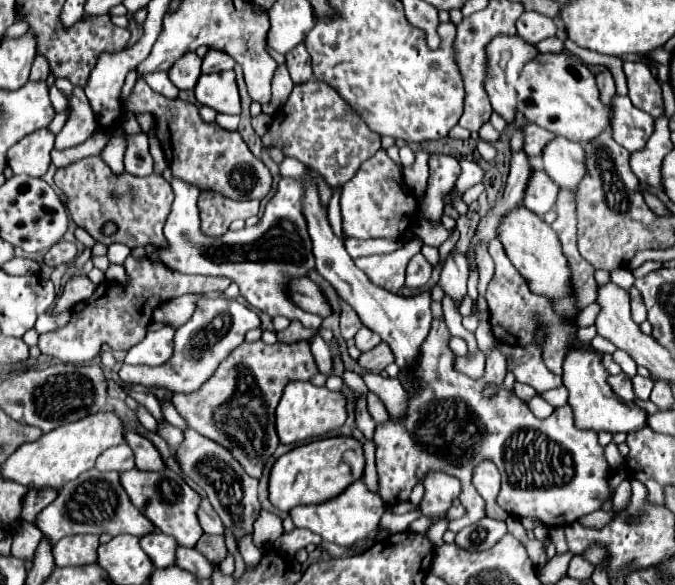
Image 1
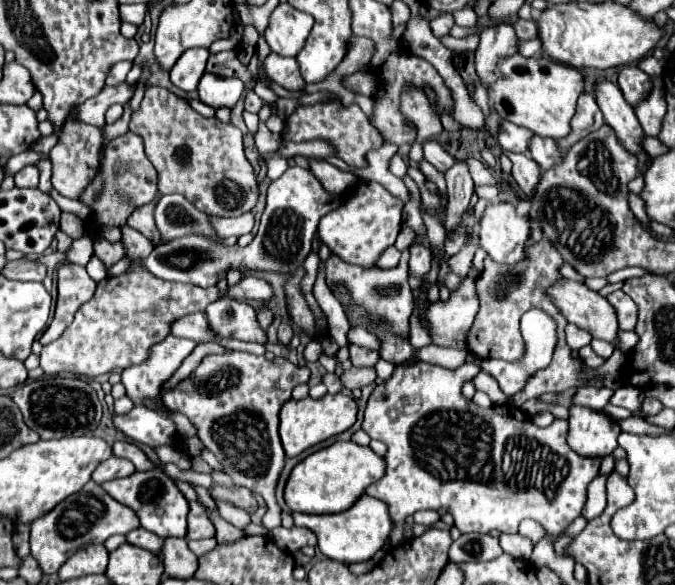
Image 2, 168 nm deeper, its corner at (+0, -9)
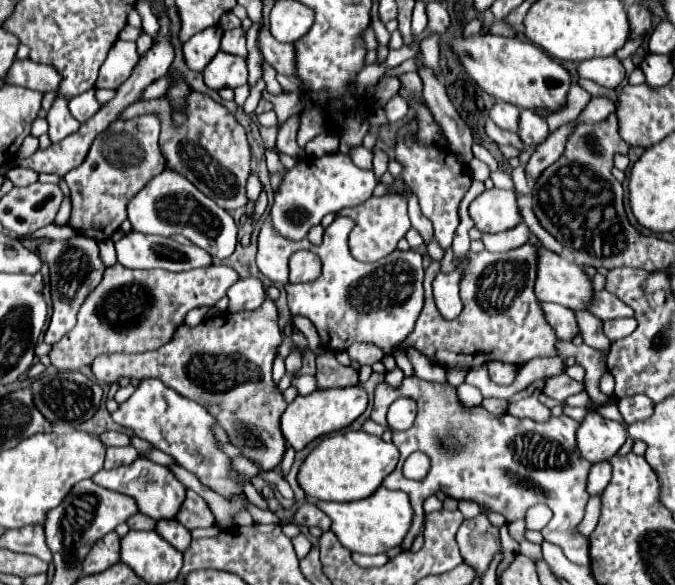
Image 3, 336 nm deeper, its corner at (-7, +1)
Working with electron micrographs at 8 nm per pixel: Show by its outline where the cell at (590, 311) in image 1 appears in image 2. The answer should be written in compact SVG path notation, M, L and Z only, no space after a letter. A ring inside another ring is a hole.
M567 324L567 330L565 330L565 340L567 340L567 346L571 346L571 350L579 350L581 346L587 346L591 342L591 334L587 334L585 330L577 330L577 326L573 324Z

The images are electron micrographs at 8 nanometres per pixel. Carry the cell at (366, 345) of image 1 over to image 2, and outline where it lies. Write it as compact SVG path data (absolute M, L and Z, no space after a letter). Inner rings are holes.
M349 344L349 360L351 360L353 366L357 366L357 368L369 368L369 366L375 366L375 364L377 364L379 352L373 352L373 350L359 348L359 346Z

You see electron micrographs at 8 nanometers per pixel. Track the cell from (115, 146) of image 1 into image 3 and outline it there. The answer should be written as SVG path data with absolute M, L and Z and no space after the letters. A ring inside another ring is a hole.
M114 264L114 268L104 272L102 282L96 286L96 290L84 300L80 312L78 312L78 324L62 336L50 350L50 362L52 366L60 370L80 370L82 366L90 366L96 356L100 354L140 354L158 350L160 346L168 344L172 340L174 332L180 324L184 324L184 316L200 306L214 306L220 298L226 296L228 288L240 280L238 272L224 264L212 264L212 268L196 268L190 272L164 272L164 270L126 270L120 264Z

